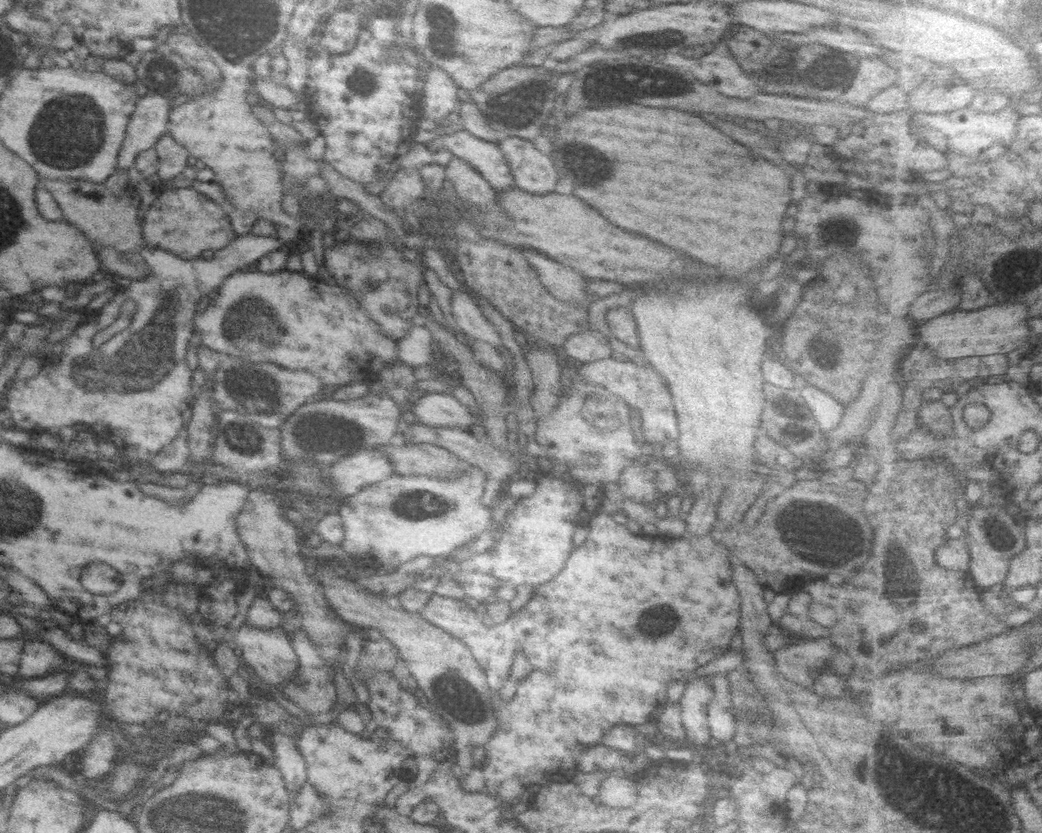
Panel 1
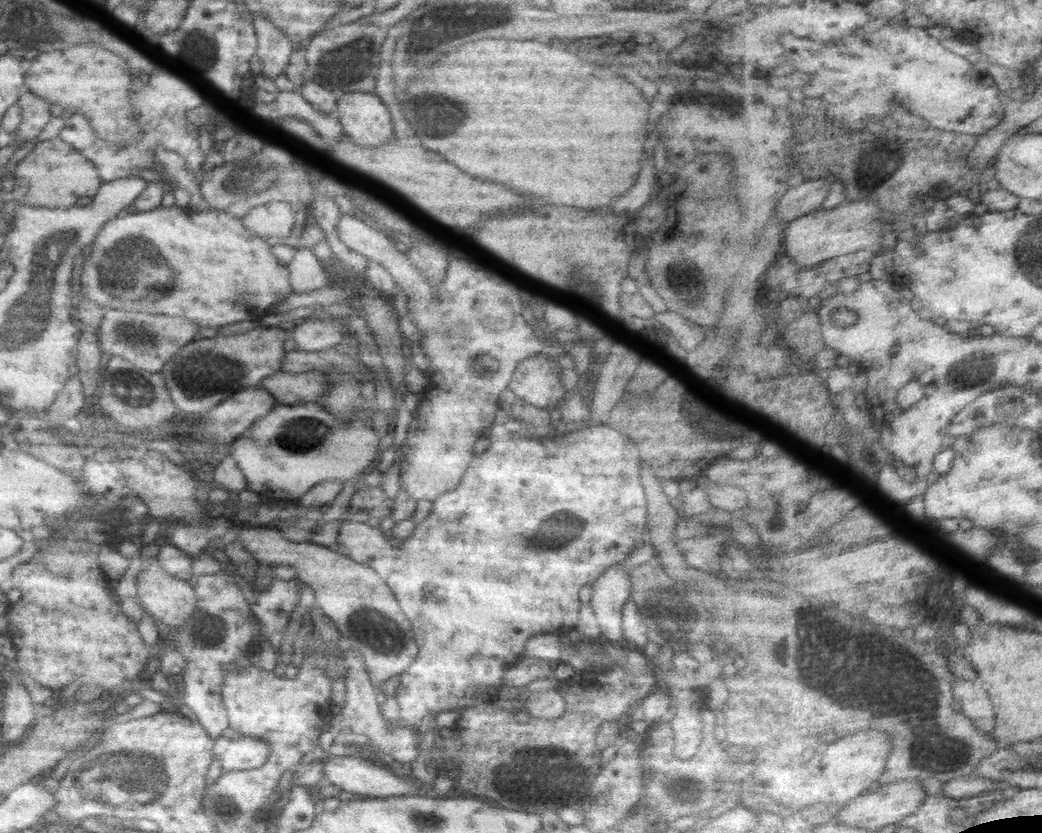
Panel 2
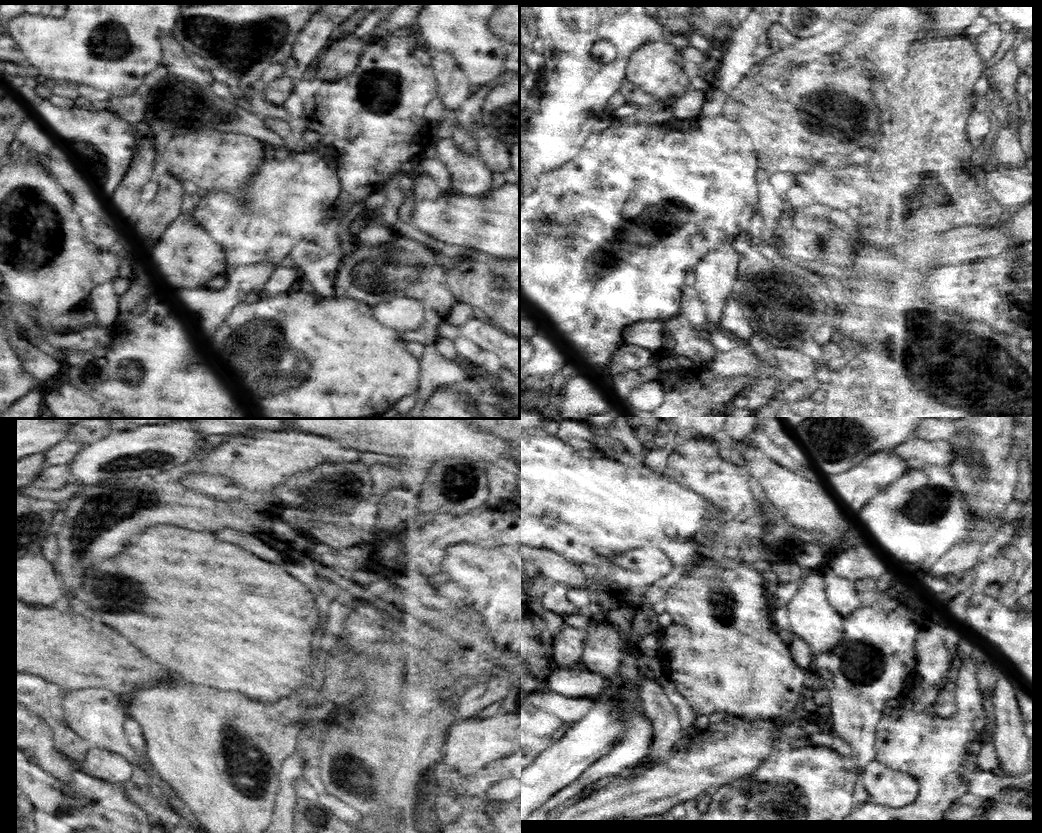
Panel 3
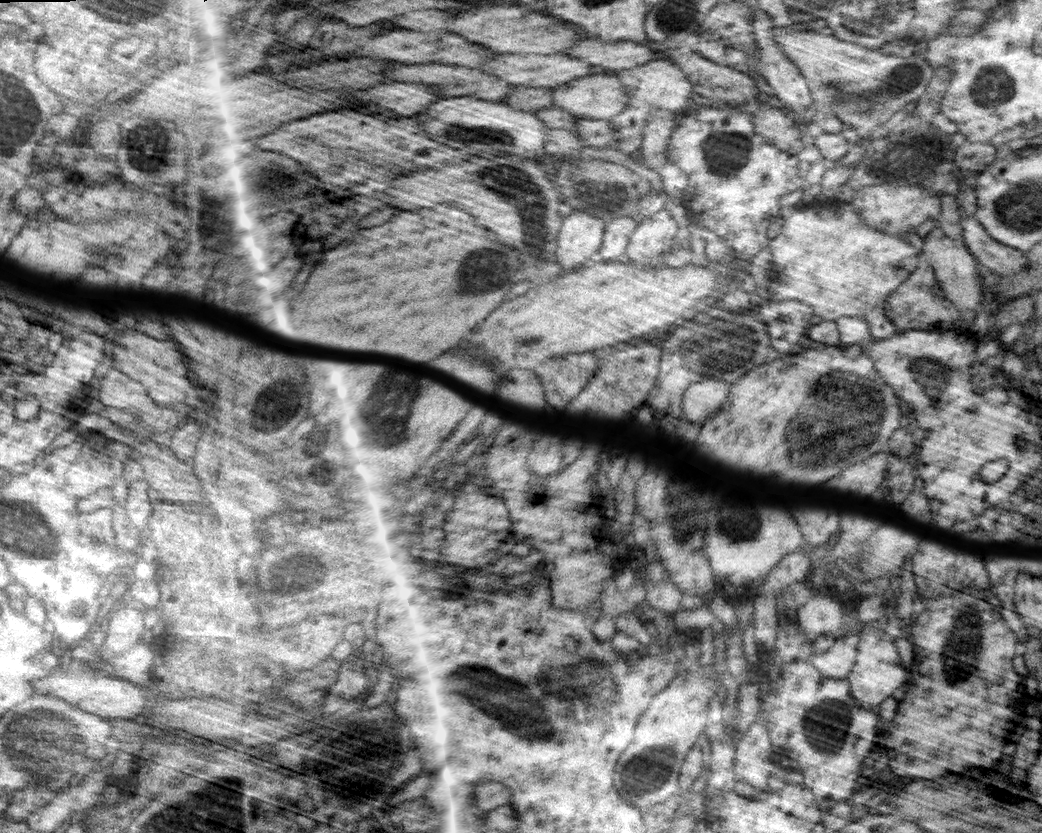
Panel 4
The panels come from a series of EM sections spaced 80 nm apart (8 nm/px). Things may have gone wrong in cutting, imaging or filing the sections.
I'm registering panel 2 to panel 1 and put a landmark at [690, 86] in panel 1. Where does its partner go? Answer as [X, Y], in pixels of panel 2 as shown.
[528, 12]

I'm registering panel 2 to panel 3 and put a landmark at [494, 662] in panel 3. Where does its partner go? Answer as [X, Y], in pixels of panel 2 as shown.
[833, 153]

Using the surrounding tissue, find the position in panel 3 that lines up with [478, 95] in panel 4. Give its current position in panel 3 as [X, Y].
[126, 426]

